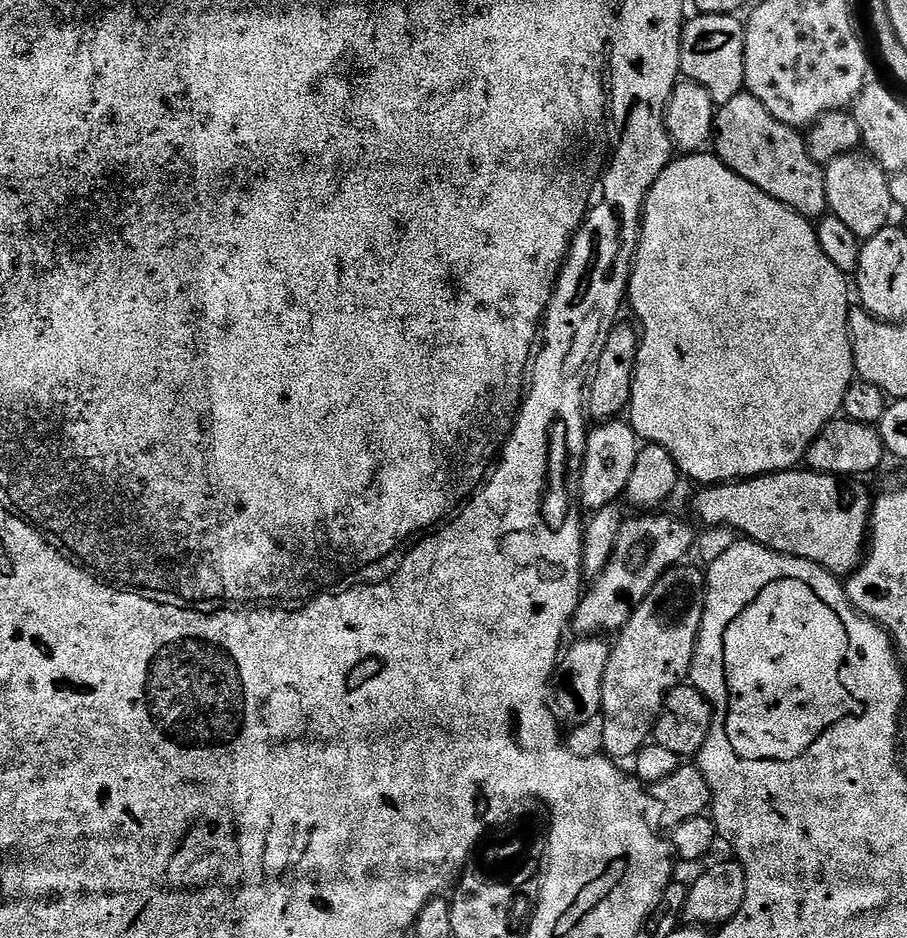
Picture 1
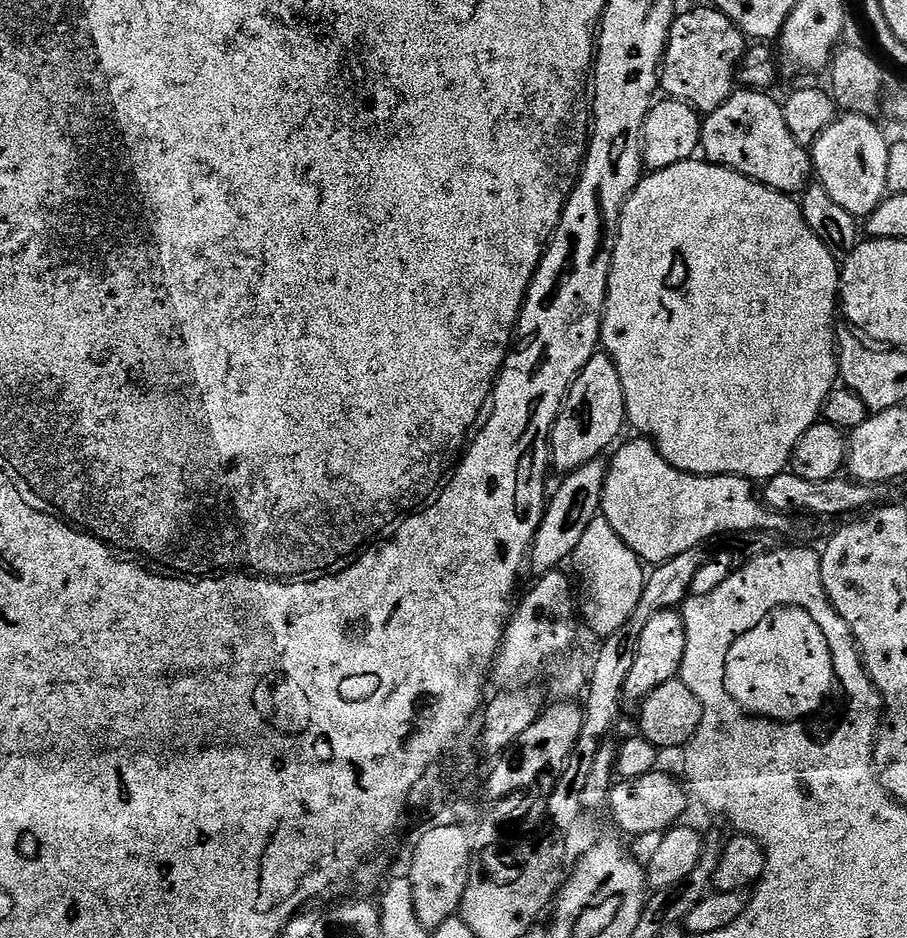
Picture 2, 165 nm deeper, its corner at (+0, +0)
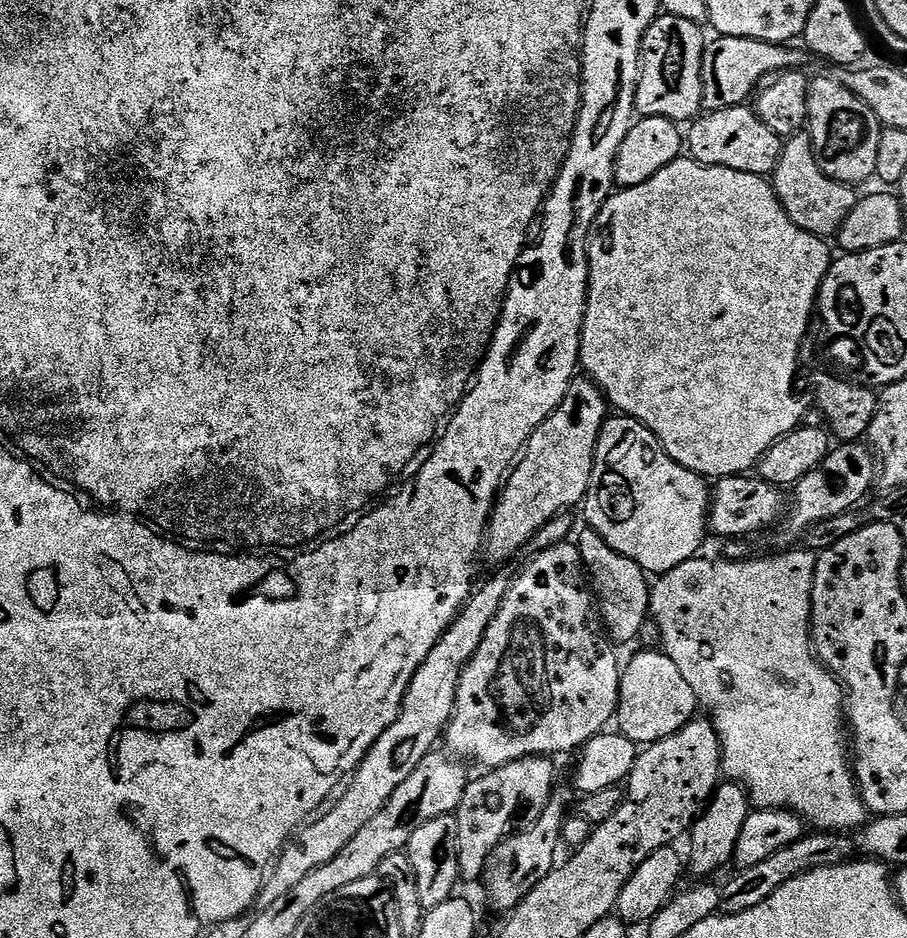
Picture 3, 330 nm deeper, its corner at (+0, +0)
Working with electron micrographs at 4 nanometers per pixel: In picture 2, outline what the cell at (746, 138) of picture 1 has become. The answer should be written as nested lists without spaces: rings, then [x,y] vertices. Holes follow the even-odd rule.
[[[736,90],[725,104],[718,106],[718,110],[707,113],[700,126],[700,147],[703,159],[723,168],[733,168],[738,174],[779,192],[803,193],[814,176],[812,157],[809,149],[800,144],[798,138],[794,138],[794,134],[790,134],[790,126],[786,126],[781,101],[768,95],[772,94],[764,90]]]

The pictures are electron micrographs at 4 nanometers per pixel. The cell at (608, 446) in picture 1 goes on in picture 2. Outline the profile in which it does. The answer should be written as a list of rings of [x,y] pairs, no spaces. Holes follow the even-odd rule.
[[[603,459],[591,460],[577,472],[567,473],[557,488],[555,485],[530,549],[530,568],[536,571],[537,577],[557,571],[561,567],[560,563],[571,557],[578,542],[581,541],[582,534],[586,533],[586,528],[601,515],[600,503],[607,473],[608,465]]]

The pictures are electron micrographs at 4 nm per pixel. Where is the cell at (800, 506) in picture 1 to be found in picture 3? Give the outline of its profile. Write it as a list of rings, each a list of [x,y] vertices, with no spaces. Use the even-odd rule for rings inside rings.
[[[623,414],[609,415],[596,443],[596,457],[588,493],[582,501],[584,516],[611,550],[636,562],[647,574],[659,578],[688,560],[697,559],[704,535],[709,535],[710,484],[705,477],[682,467],[664,453],[659,438],[637,420]]]

